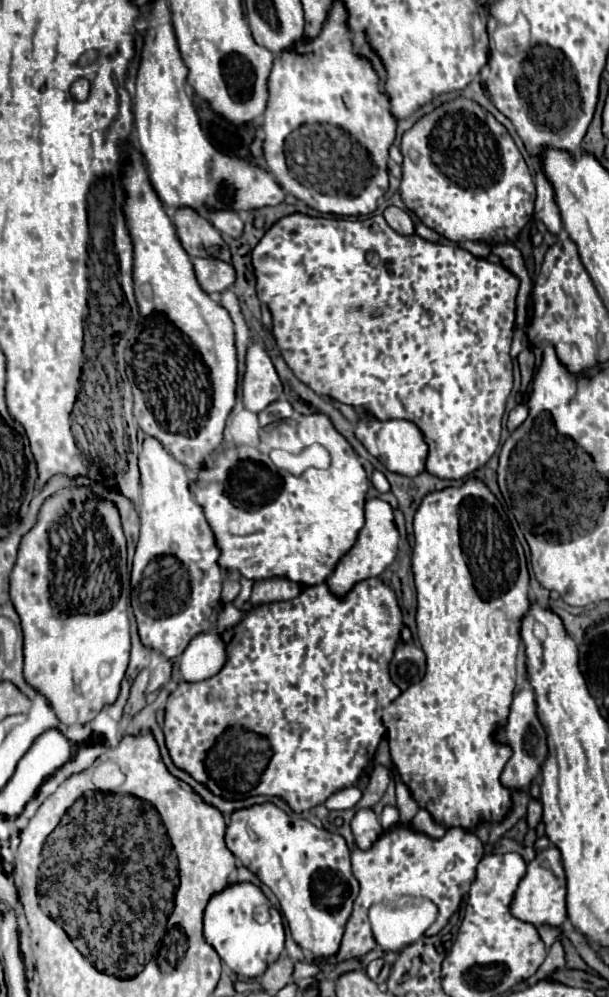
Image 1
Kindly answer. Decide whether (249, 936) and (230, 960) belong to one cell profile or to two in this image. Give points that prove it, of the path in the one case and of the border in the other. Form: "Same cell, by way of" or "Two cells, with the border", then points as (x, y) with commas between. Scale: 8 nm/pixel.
Same cell, by way of (242, 949)

